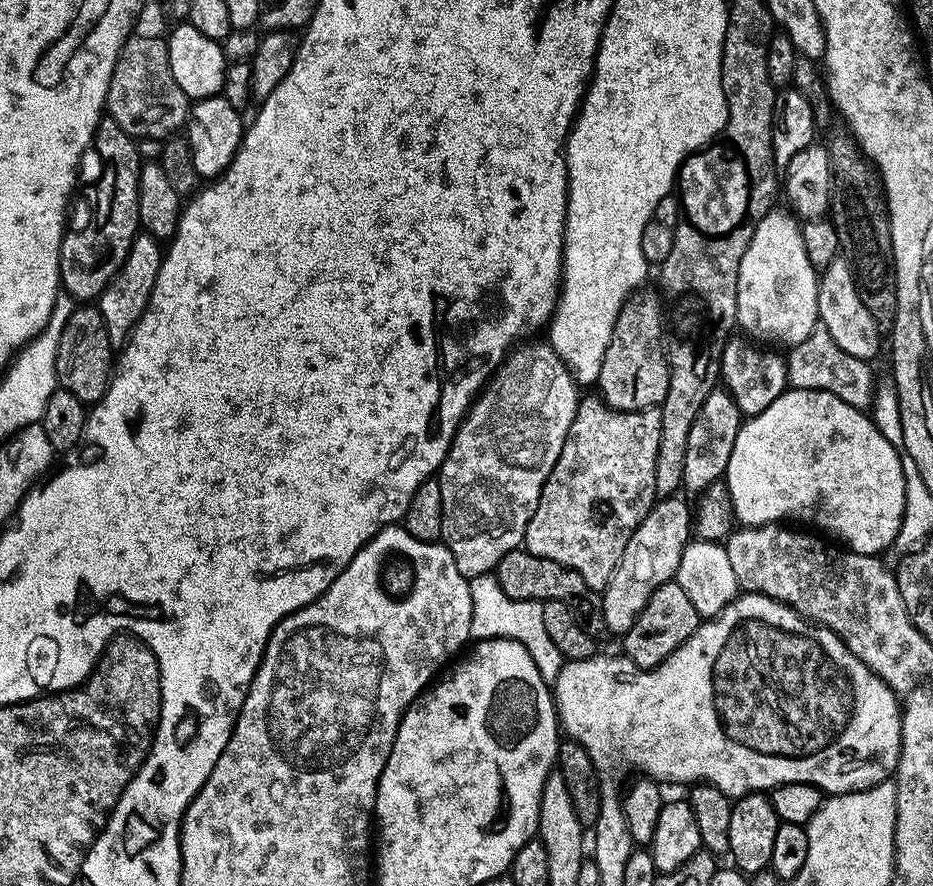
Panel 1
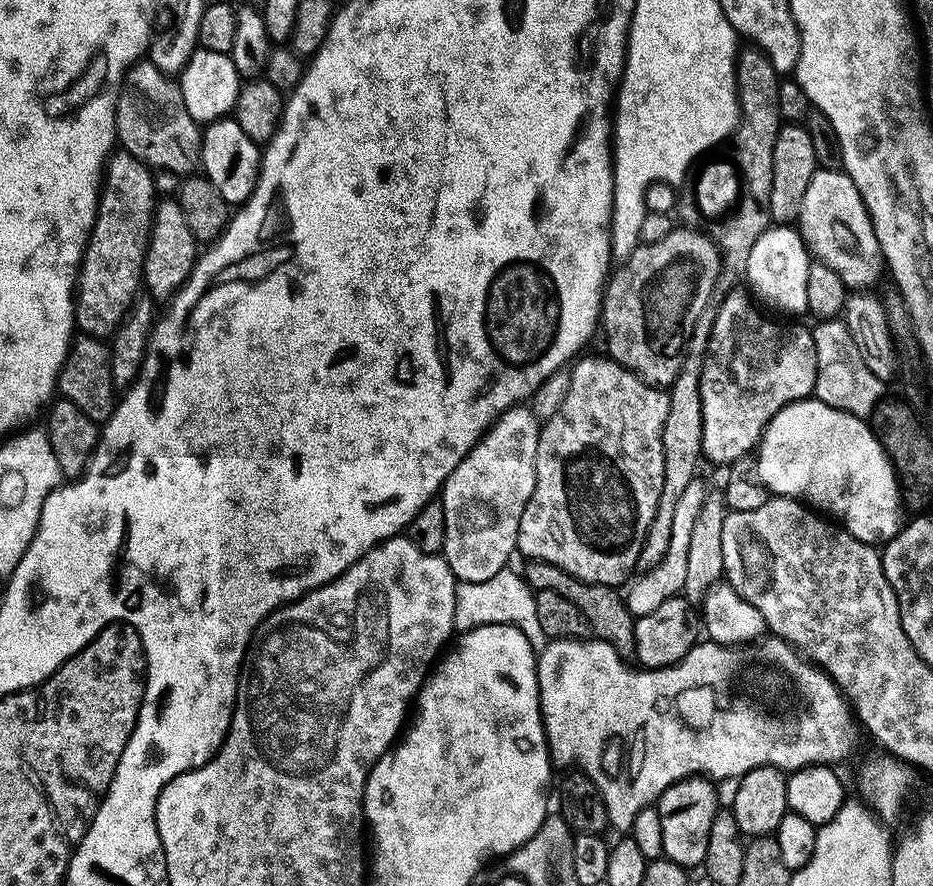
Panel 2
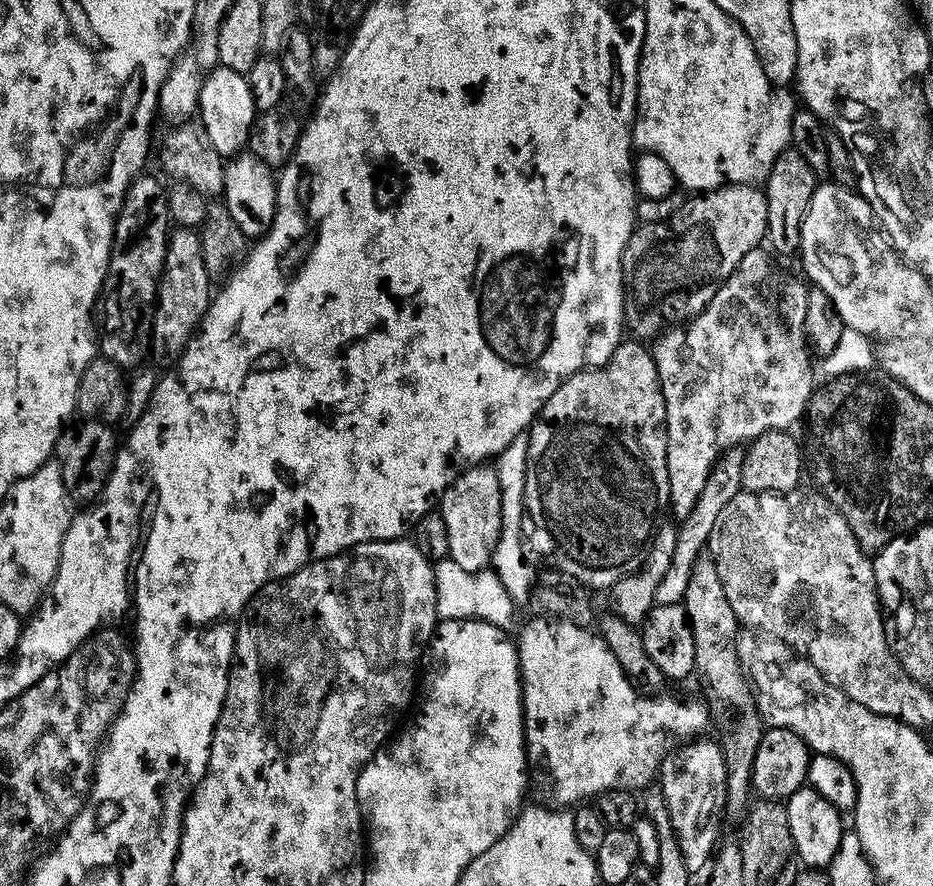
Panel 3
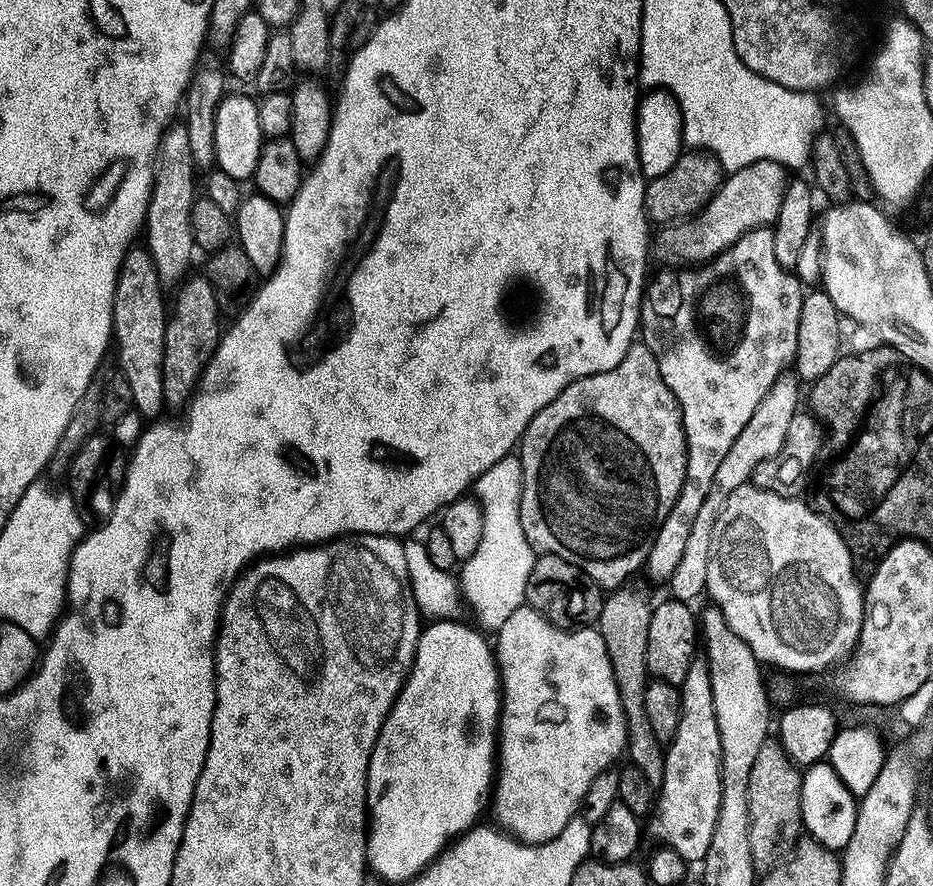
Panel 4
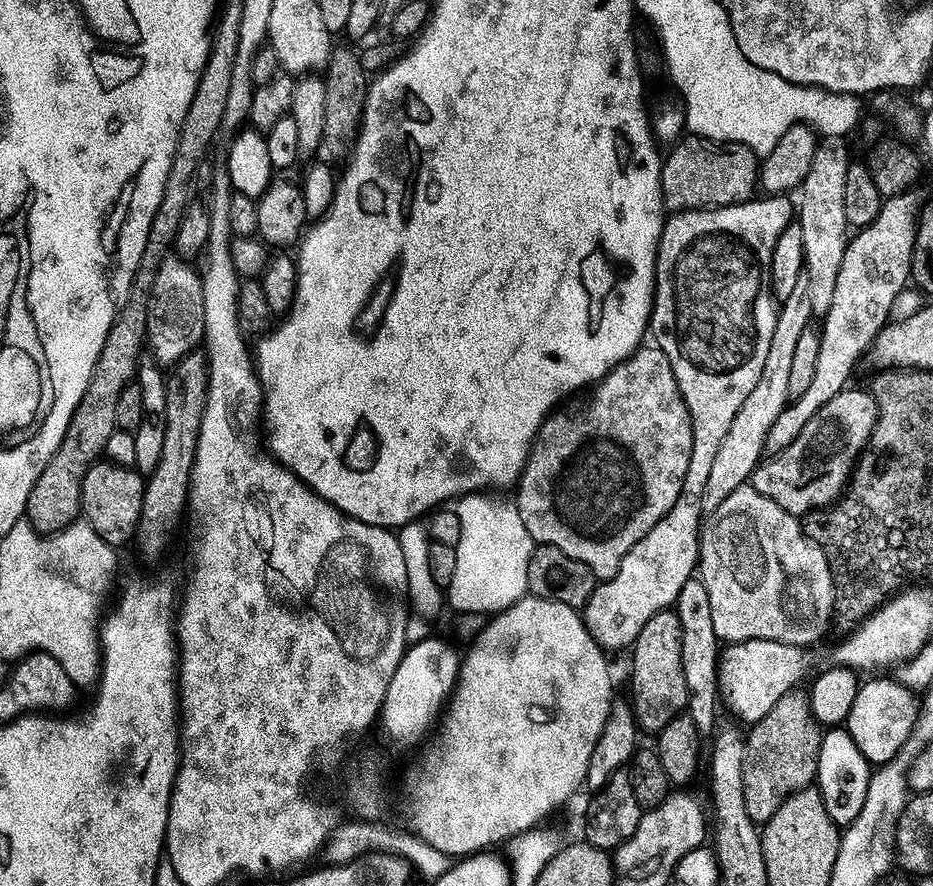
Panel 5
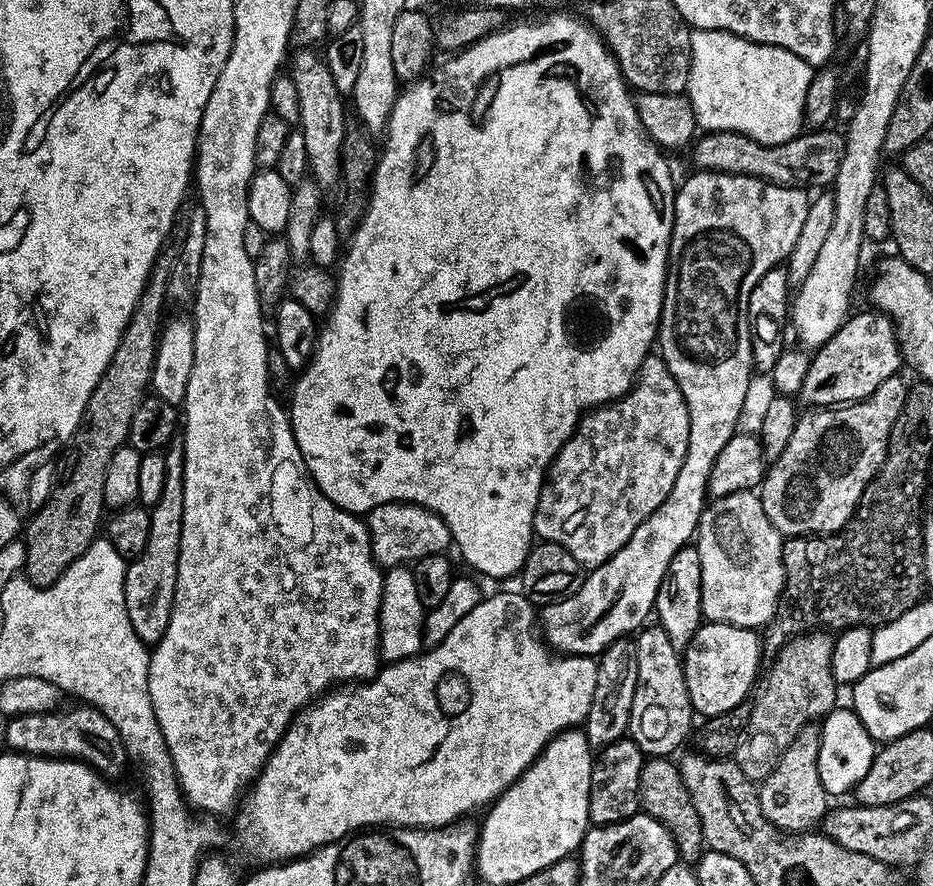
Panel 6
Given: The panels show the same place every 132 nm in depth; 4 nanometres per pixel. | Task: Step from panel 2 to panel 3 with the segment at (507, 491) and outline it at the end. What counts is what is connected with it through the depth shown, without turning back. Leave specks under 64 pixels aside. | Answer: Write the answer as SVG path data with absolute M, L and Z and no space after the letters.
M483 464L464 469L441 496L438 511L449 531L449 559L458 562L462 570L487 569L501 534L501 486L495 467Z

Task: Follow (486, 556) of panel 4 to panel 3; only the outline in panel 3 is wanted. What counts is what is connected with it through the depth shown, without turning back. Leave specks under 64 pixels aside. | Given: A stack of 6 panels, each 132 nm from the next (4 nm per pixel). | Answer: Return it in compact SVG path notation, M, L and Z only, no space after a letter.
M521 434L516 436L514 442L510 442L510 446L506 446L506 450L502 450L494 460L498 484L501 486L501 534L497 545L494 546L490 568L496 573L502 586L506 586L506 594L510 594L510 598L517 606L527 605L532 593L532 584L538 575L537 569L532 569L533 561L526 555L524 531L522 530L527 453L528 437Z

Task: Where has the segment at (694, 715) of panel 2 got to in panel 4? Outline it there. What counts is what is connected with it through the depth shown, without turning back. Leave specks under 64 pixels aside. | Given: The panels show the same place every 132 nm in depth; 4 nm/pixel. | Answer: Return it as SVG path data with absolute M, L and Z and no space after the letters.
M523 607L514 610L510 618L495 633L494 655L496 667L500 673L500 687L502 689L502 703L500 705L500 723L498 725L498 771L494 776L494 795L490 800L490 808L496 811L495 823L509 836L515 837L523 844L548 843L562 833L563 827L580 811L580 803L589 789L591 780L603 771L611 769L619 756L625 755L628 746L628 731L626 718L622 710L622 702L618 698L618 686L614 682L614 670L610 666L610 658L606 654L606 642L602 642L599 631L592 626L580 626L569 630L564 626L557 626L546 617L535 612L533 608Z

